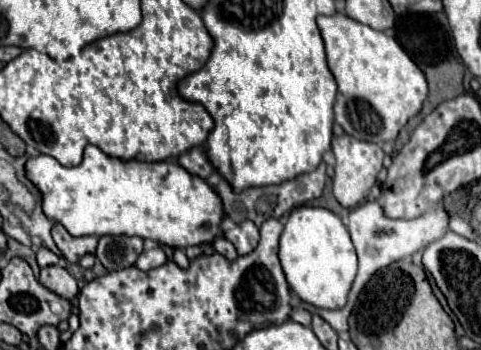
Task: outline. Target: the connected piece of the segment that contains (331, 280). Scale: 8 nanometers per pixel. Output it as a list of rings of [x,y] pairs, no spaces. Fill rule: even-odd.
[[[301,205],[291,211],[279,243],[279,259],[289,287],[321,309],[341,309],[357,273],[357,255],[341,217],[325,207]]]

